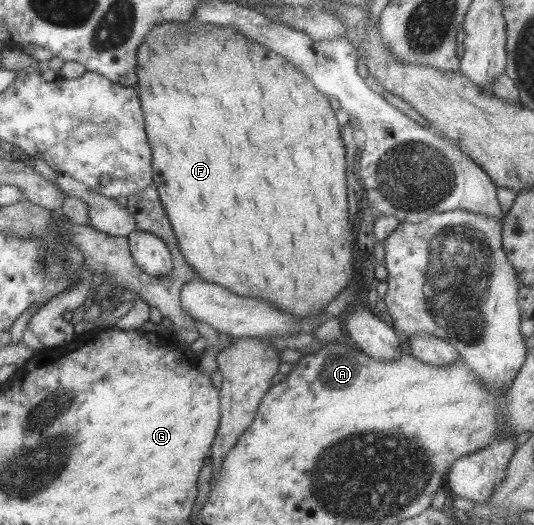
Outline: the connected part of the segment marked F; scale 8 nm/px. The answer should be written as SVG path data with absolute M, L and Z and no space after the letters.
M189 19L187 23L168 21L154 25L138 47L136 58L138 75L136 88L144 113L147 139L153 150L153 184L160 195L187 263L203 280L225 287L239 297L267 299L295 317L307 317L317 313L327 301L335 297L335 293L348 287L347 283L353 277L354 246L345 243L353 232L347 208L346 147L341 140L341 127L325 94L317 91L315 85L295 65L283 59L282 55L269 51L257 41L243 37L239 31L235 31L235 27L217 27L211 23L203 25L197 23L195 19Z

